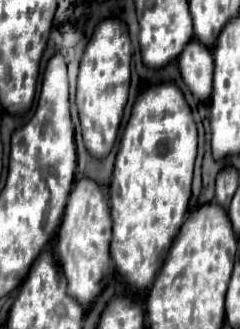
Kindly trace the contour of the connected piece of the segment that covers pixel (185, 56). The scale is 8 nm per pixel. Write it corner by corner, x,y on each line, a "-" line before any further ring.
198,39
188,41
178,57
180,73
188,89
202,101
212,93
212,51

